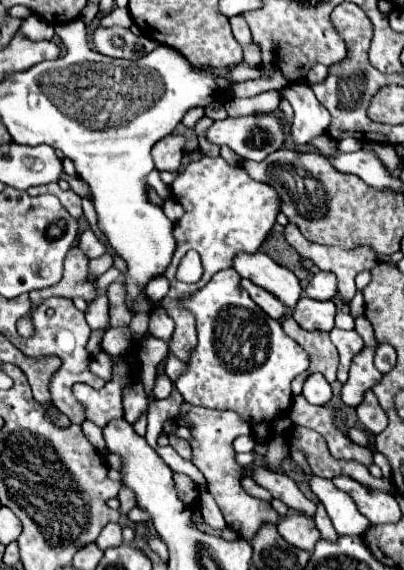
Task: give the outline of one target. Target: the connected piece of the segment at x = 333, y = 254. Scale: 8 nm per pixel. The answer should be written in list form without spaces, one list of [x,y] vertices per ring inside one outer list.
[[[288,223],[284,231],[286,231],[284,235],[286,235],[288,245],[292,245],[304,259],[310,259],[322,271],[336,273],[338,293],[348,303],[358,293],[356,283],[354,283],[356,275],[362,271],[370,271],[374,265],[378,265],[376,254],[368,247],[358,247],[352,251],[340,249],[340,247],[324,247],[324,245],[318,245],[300,237],[300,231],[292,223]]]

